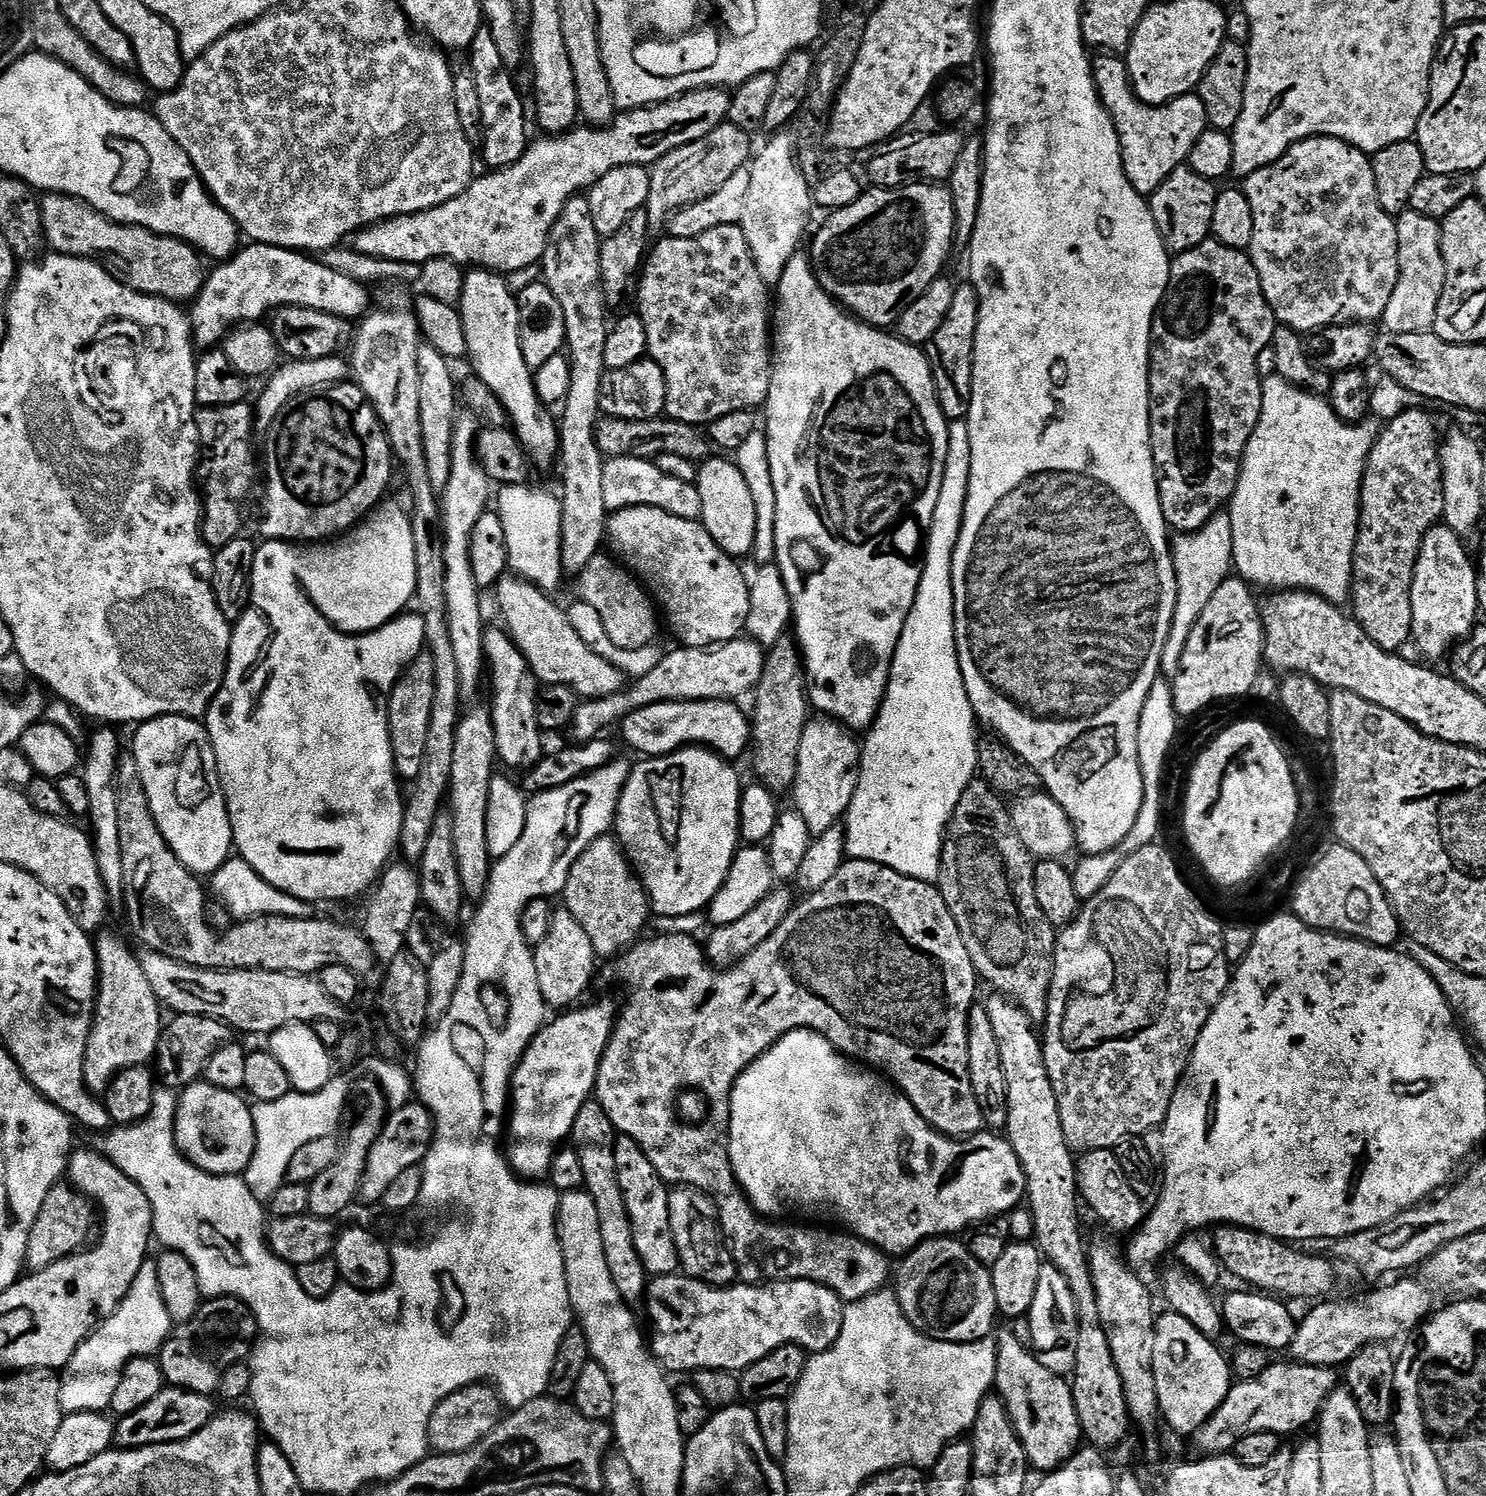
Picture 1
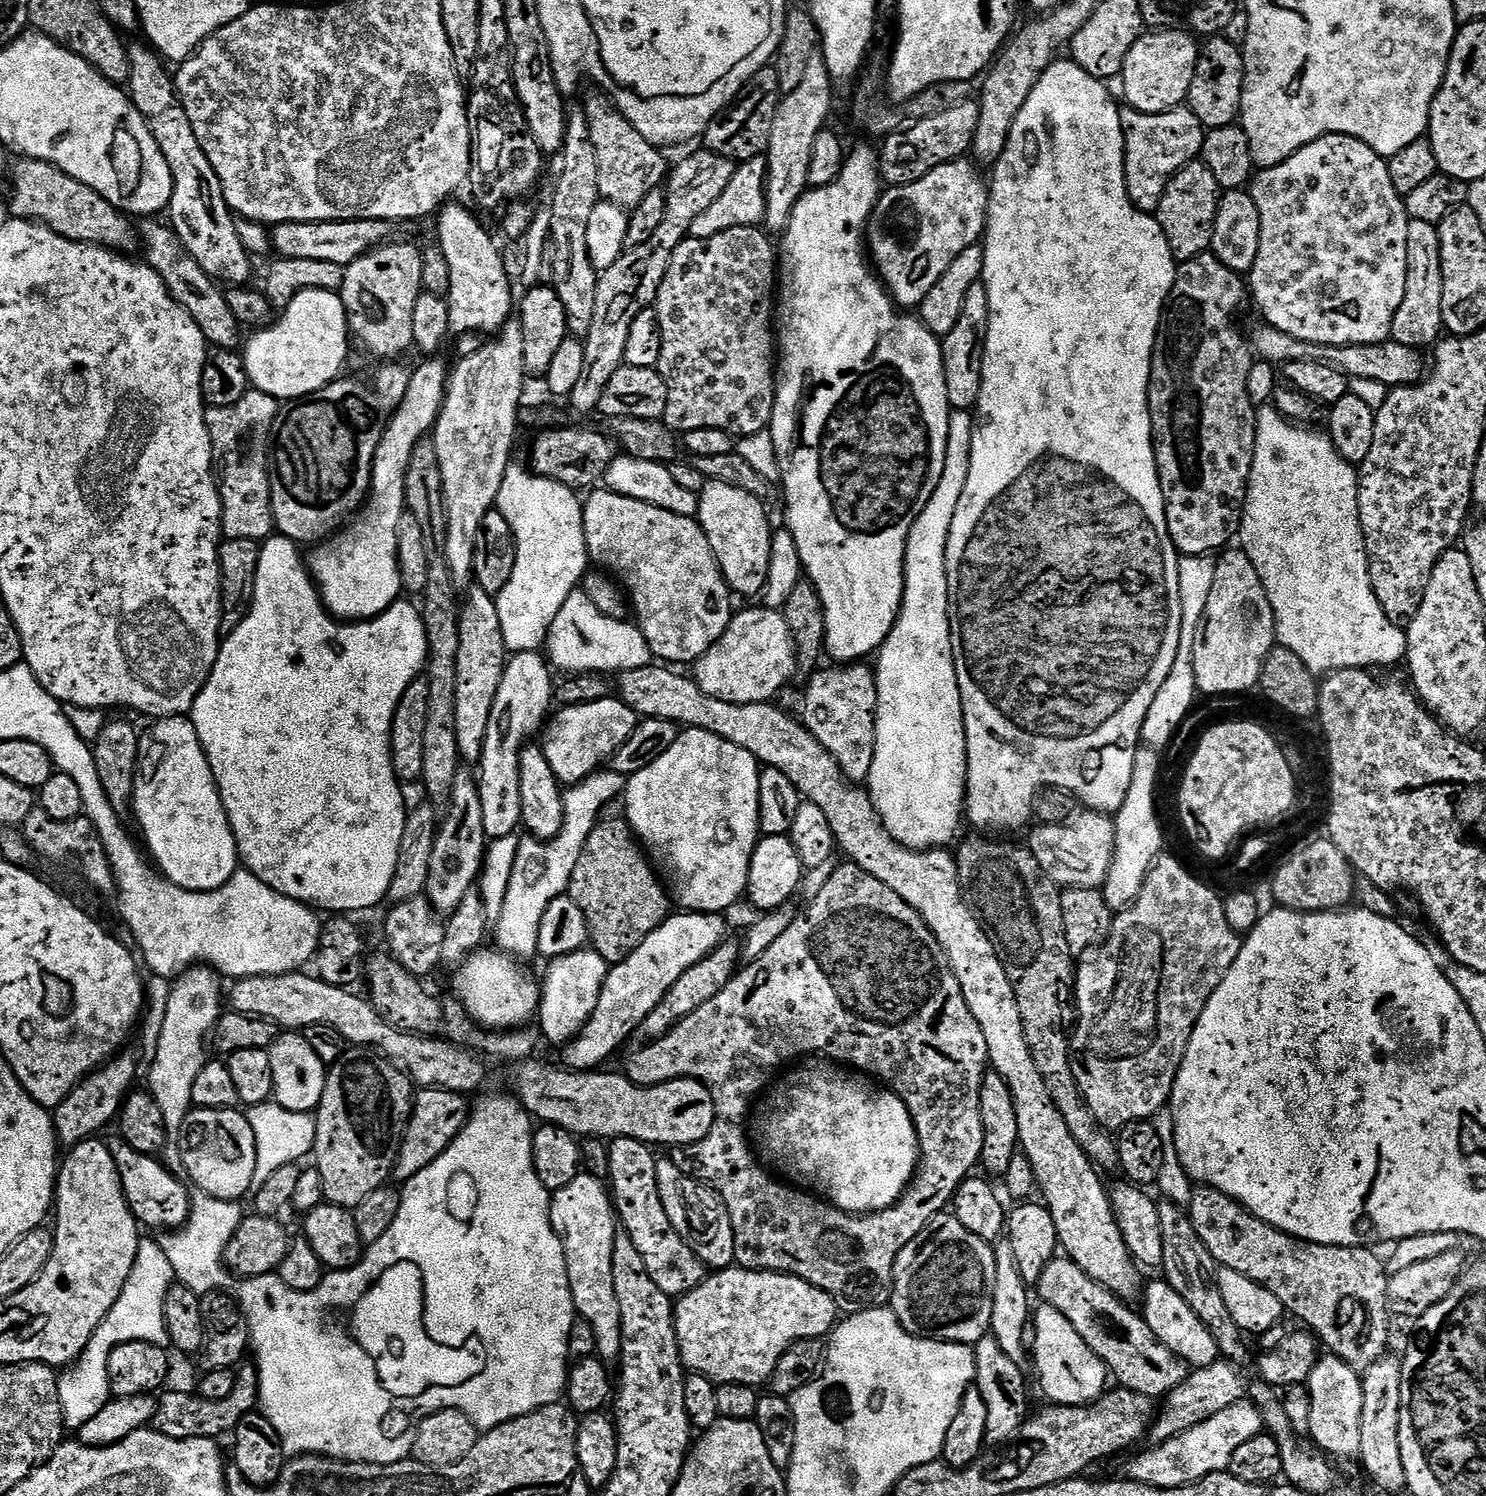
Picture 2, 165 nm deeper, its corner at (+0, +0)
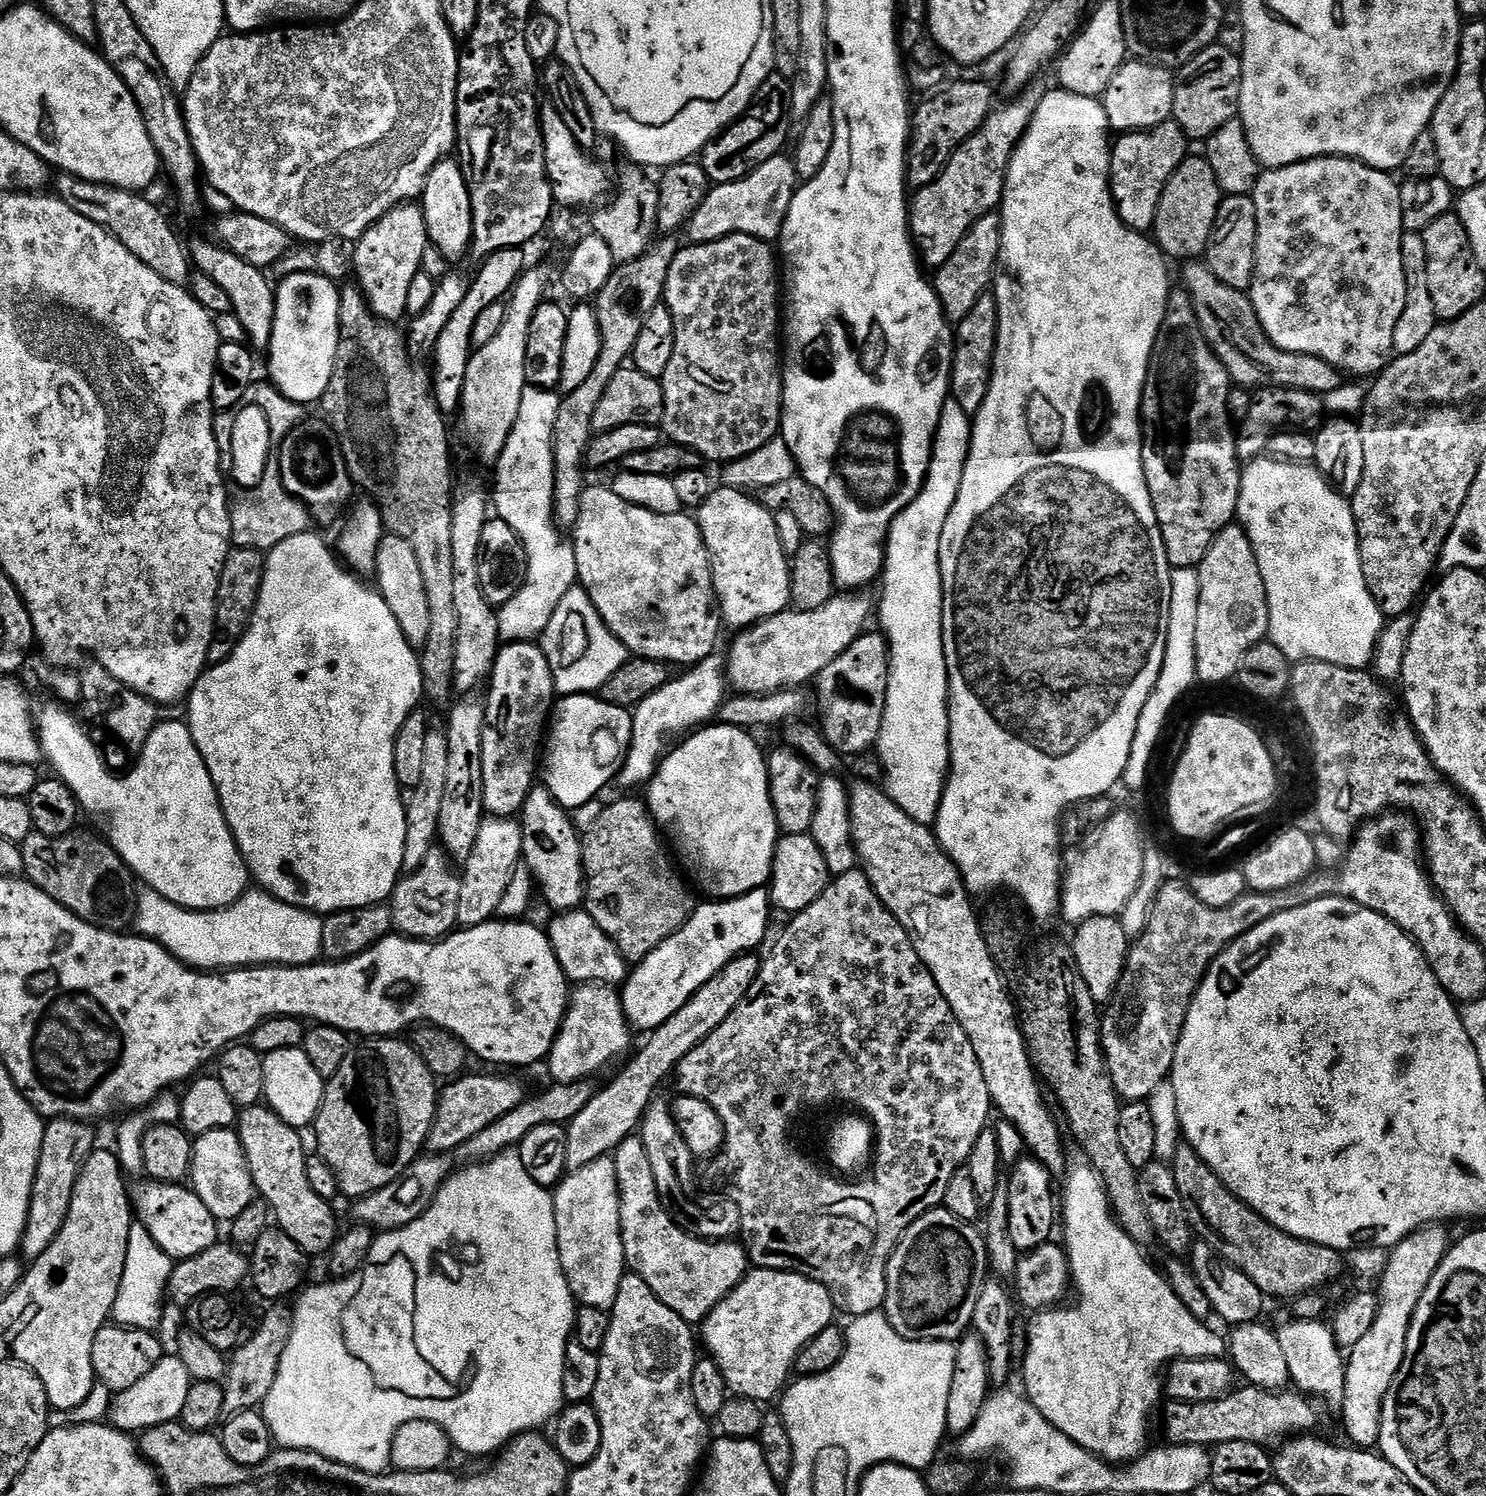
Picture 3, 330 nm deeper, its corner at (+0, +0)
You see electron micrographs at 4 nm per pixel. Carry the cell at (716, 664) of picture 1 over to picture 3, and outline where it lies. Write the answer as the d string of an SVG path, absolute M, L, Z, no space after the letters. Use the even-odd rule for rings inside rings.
M837 594L832 597L830 602L826 602L826 606L818 606L818 610L806 610L805 612L798 612L795 610L785 610L774 614L770 618L766 618L762 622L753 624L752 627L743 629L739 633L740 636L732 644L732 649L726 652L726 679L733 689L737 693L743 694L745 696L762 696L769 692L776 692L780 689L793 688L797 686L804 686L808 680L809 682L815 681L816 677L820 675L822 670L826 670L826 666L830 666L830 662L834 662L834 658L838 658L838 654L842 654L844 651L852 645L859 638L859 636L869 627L868 615L873 615L874 604L867 600L866 597L860 596L864 594Z

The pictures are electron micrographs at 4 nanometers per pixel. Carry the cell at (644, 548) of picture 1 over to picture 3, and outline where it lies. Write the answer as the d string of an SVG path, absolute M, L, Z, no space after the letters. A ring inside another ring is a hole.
M588 486L585 487L582 494L580 513L576 519L576 527L570 536L570 543L576 555L576 578L579 587L584 588L590 602L594 602L604 625L624 643L624 647L633 657L645 660L662 660L672 666L675 664L695 666L701 660L713 655L717 651L716 639L720 636L720 628L722 629L722 617L718 611L716 591L712 585L712 557L708 555L704 545L699 523L693 517L691 520L690 517L684 515L683 511L674 514L658 514L654 510L646 510L642 506L634 506L630 502L618 498L618 494L614 494L611 487L592 488L592 486Z

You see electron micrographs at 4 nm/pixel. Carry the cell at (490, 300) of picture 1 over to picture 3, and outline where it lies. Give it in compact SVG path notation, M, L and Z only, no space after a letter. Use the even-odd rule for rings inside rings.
M444 158L430 170L424 187L422 207L430 244L449 262L469 255L472 246L472 199L465 169L455 159Z

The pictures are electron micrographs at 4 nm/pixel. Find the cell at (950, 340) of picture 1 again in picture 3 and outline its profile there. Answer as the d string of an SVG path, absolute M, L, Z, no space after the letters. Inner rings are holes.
M986 294L974 302L974 310L965 320L959 321L954 328L952 346L952 382L950 385L951 399L962 406L969 414L982 406L988 393L992 376L992 359L996 353L996 297Z

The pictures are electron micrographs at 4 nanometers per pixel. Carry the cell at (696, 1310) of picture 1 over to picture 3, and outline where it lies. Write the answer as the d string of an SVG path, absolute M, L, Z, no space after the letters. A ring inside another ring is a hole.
M753 1267L744 1281L725 1300L718 1302L718 1306L704 1319L702 1344L708 1347L707 1355L716 1363L718 1370L722 1370L729 1393L761 1402L775 1401L793 1375L796 1355L818 1334L822 1334L822 1330L829 1328L833 1323L832 1312L832 1296L826 1286L797 1272Z

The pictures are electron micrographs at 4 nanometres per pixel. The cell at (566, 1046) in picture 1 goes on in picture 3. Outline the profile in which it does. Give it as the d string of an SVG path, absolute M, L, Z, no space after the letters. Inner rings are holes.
M767 887L755 888L733 900L704 903L708 904L701 908L699 905L673 936L650 950L650 954L629 971L628 979L622 985L620 1001L624 1017L637 1033L655 1032L662 1022L674 1018L694 993L734 957L756 950L768 932L768 919L774 913Z

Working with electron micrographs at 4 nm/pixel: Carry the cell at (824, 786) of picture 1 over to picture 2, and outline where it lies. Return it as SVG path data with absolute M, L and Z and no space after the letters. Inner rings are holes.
M848 662L843 666L832 666L825 672L813 671L807 681L808 689L804 692L804 716L802 723L814 734L826 748L828 753L838 762L843 770L844 777L853 782L867 781L870 774L870 766L874 762L874 750L876 749L876 711L878 710L878 686L876 674L871 667L867 668L864 662Z

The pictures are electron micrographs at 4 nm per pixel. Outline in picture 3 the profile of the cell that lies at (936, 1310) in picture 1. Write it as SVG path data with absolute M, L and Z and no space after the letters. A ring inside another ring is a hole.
M941 1206L931 1208L922 1218L900 1235L892 1257L888 1259L888 1281L886 1298L882 1309L888 1317L890 1326L907 1340L950 1340L959 1341L972 1328L974 1305L982 1295L982 1286L990 1278L988 1251L984 1245L983 1235L976 1232L971 1223L962 1218L954 1218L948 1209Z

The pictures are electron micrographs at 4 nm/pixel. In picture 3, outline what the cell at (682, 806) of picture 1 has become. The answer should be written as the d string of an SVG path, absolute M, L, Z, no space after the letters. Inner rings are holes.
M716 722L713 723L711 726L701 727L699 730L693 731L691 735L689 735L687 738L681 739L684 741L682 741L681 744L678 745L677 748L673 750L673 752L671 749L671 751L669 751L667 755L665 755L664 759L661 760L660 766L659 768L657 768L656 773L653 774L652 779L649 780L646 785L646 791L648 791L648 796L646 795L646 803L648 806L648 811L652 819L655 820L657 829L659 829L659 831L663 833L663 835L666 837L667 843L671 845L671 847L674 849L674 852L675 852L674 847L676 847L677 853L675 852L675 855L678 857L678 860L679 860L678 855L680 855L680 860L682 863L684 863L684 868L685 868L685 869L683 868L683 871L687 873L689 877L691 877L690 875L692 875L693 878L696 879L697 886L700 887L701 890L704 891L706 895L708 895L705 897L715 898L716 900L733 900L736 896L741 896L742 894L746 894L750 890L754 890L755 888L765 887L765 885L767 885L769 881L771 881L772 879L772 863L774 862L774 854L776 853L776 842L777 840L780 839L782 835L780 828L776 824L776 815L774 814L774 806L772 805L772 799L770 798L770 790L768 789L768 762L765 753L763 751L760 753L759 746L756 745L755 742L752 741L751 738L748 736L751 735L749 735L749 733L745 731L745 729L737 728L734 725L720 724Z

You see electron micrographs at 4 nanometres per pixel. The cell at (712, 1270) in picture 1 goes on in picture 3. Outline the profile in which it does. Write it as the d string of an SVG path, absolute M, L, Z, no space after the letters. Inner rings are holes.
M653 1099L649 1104L638 1132L644 1140L646 1154L650 1154L650 1166L654 1169L654 1182L658 1186L660 1197L664 1199L672 1217L693 1238L713 1242L732 1240L740 1232L738 1206L734 1206L732 1200L727 1200L715 1190L703 1192L692 1181L692 1172L688 1169L694 1163L692 1151L676 1124L676 1117L670 1104L660 1099Z

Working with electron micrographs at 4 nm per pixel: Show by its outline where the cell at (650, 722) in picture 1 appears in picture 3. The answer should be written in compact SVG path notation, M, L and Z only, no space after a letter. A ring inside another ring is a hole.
M596 694L560 696L550 713L546 747L542 752L542 784L566 810L584 808L608 783L617 779L632 745L632 712L601 700Z

